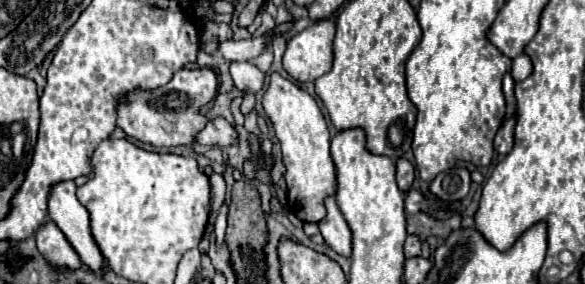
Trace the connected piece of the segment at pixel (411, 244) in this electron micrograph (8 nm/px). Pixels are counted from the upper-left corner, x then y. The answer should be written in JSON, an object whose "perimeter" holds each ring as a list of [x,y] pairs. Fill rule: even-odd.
{"perimeter":[[[410,234],[404,242],[404,254],[406,258],[412,258],[412,256],[418,256],[420,254],[420,238],[416,234]]]}

